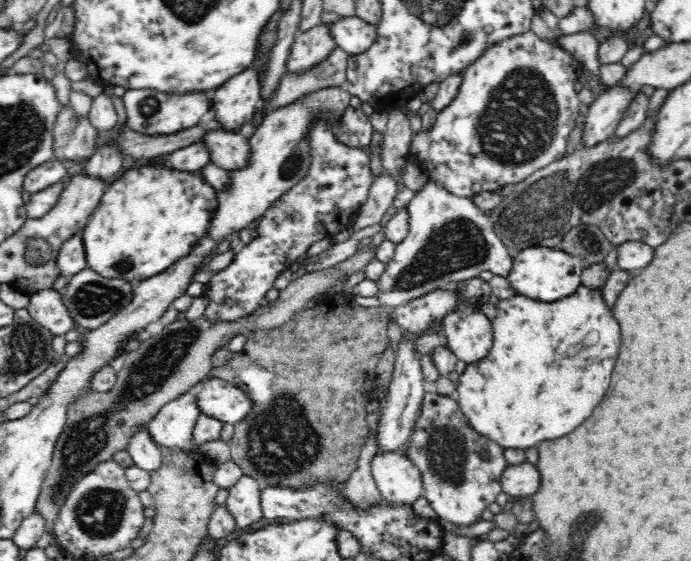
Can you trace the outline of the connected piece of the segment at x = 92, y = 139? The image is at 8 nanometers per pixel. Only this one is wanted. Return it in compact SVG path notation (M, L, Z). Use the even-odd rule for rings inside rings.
M71 105L69 108L61 108L57 114L57 119L54 122L53 128L53 148L56 160L70 161L89 159L96 152L96 135L98 134L90 123L87 117L77 117Z

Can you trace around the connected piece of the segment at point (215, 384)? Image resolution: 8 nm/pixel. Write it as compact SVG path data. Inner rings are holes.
M218 377L207 378L196 399L201 414L233 425L252 410L252 402L242 389Z

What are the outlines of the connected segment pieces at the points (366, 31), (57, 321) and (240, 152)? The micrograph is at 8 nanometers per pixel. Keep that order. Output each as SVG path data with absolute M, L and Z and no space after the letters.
M358 16L340 18L330 24L328 31L336 47L346 52L349 57L363 54L376 40L376 27Z
M45 289L29 297L27 306L30 316L40 326L52 333L52 336L64 336L70 330L76 328L69 312L62 304L60 292Z
M206 129L201 137L200 142L208 149L211 163L224 170L241 169L250 158L249 140L238 131Z

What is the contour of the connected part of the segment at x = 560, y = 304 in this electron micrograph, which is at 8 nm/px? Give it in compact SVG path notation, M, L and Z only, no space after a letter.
M582 283L576 294L566 296L558 300L558 302L538 302L538 300L530 300L524 295L517 295L510 297L508 300L501 300L497 304L497 314L494 322L491 322L493 328L494 346L490 348L490 354L486 360L482 360L482 364L468 364L467 369L460 375L459 383L456 385L456 398L459 402L460 408L468 421L470 426L480 435L486 436L498 445L507 448L530 448L541 443L542 440L556 440L562 438L566 434L570 434L572 430L576 430L590 414L592 410L600 404L600 400L604 398L608 386L610 386L610 376L614 372L616 360L618 360L618 352L622 346L622 332L620 332L620 324L612 314L612 308L606 304L604 296L602 296L602 288L597 289L586 287Z

